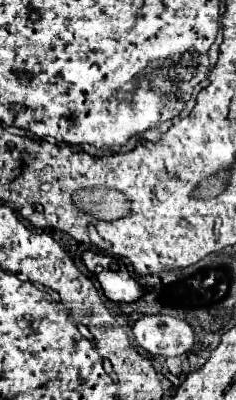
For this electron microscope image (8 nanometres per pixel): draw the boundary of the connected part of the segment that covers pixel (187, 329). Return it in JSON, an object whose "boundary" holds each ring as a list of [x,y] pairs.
{"boundary":[[[143,316],[133,326],[135,340],[153,356],[181,356],[195,344],[193,328],[173,316]]]}

